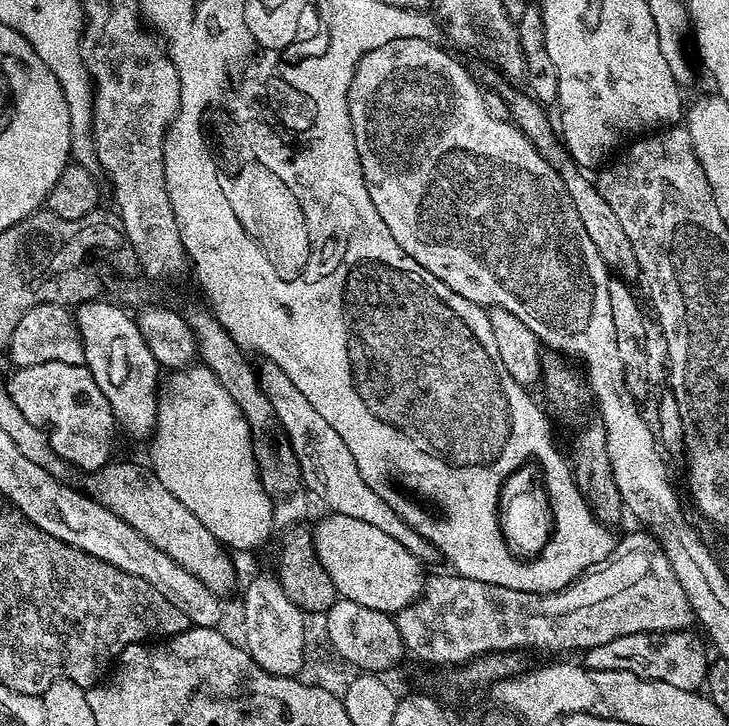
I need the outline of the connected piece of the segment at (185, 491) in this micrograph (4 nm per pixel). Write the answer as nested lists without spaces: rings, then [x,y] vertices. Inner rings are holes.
[[[189,366],[183,370],[173,371],[169,376],[172,377],[169,380],[167,377],[163,381],[162,391],[158,396],[158,423],[154,439],[151,441],[151,444],[153,443],[151,475],[156,476],[158,482],[162,482],[162,486],[166,486],[166,490],[170,490],[170,494],[174,494],[174,498],[178,498],[178,502],[182,502],[182,506],[186,506],[186,510],[190,510],[190,514],[194,514],[194,518],[198,518],[198,522],[202,522],[202,526],[206,526],[206,530],[210,530],[210,534],[214,534],[214,538],[218,538],[225,548],[229,550],[237,548],[240,552],[248,552],[251,548],[262,547],[272,536],[274,521],[272,519],[272,498],[260,480],[260,470],[256,467],[253,429],[249,428],[246,418],[240,407],[234,402],[234,398],[230,398],[230,394],[226,394],[226,386],[222,386],[222,382],[218,382],[218,378],[209,368]]]

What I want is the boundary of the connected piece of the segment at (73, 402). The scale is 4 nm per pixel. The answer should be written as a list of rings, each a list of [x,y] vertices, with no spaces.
[[[42,362],[38,366],[16,368],[13,376],[6,380],[10,398],[14,398],[14,406],[22,410],[22,418],[32,422],[34,426],[48,433],[48,441],[64,463],[73,469],[81,468],[81,473],[97,472],[113,459],[112,439],[118,433],[118,421],[112,412],[110,402],[102,390],[98,390],[98,382],[90,374],[84,364],[67,364],[66,362]]]

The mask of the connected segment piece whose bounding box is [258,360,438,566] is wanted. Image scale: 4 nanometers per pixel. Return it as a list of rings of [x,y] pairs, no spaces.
[[[264,360],[261,365],[258,368],[260,385],[266,398],[270,398],[270,406],[274,406],[278,428],[288,435],[285,436],[286,442],[296,456],[300,476],[309,493],[315,499],[317,496],[328,507],[329,513],[346,514],[346,518],[359,518],[362,522],[370,522],[370,526],[378,526],[378,530],[402,542],[402,546],[406,546],[406,550],[410,550],[410,554],[417,556],[425,565],[431,566],[438,560],[436,547],[425,536],[415,532],[385,500],[378,498],[378,494],[374,494],[358,470],[356,453],[348,441],[340,437],[338,430],[334,430],[334,426],[330,426],[330,422],[326,422],[326,418],[322,418],[310,402],[306,402],[306,394],[294,386],[286,370],[269,360]]]

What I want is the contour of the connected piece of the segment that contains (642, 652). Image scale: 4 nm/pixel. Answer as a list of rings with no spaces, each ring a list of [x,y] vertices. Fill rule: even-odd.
[[[692,630],[643,632],[614,638],[614,642],[606,642],[606,646],[587,649],[582,663],[585,668],[594,670],[626,670],[630,674],[638,674],[638,678],[670,682],[670,686],[678,686],[678,690],[694,692],[705,687],[710,667],[710,655],[704,649],[705,641],[700,641],[694,633]]]

